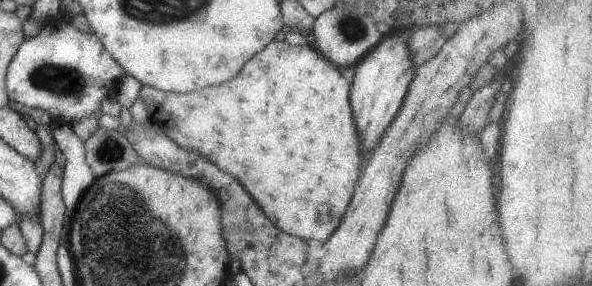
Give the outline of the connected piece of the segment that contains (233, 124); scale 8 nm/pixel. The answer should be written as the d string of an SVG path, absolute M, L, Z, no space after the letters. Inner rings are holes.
M272 40L260 53L250 58L250 61L242 67L240 73L220 85L204 87L187 94L163 92L152 86L142 86L139 96L145 103L147 117L150 122L158 124L165 129L167 136L171 137L180 147L188 152L198 151L206 155L218 169L230 173L232 177L246 188L246 191L255 199L255 202L263 209L268 219L284 233L296 236L308 241L317 239L325 242L339 226L350 198L354 193L359 175L362 171L362 163L366 155L361 152L361 144L350 105L351 83L341 74L340 67L328 61L320 52L311 49L310 46L292 46L287 41Z

